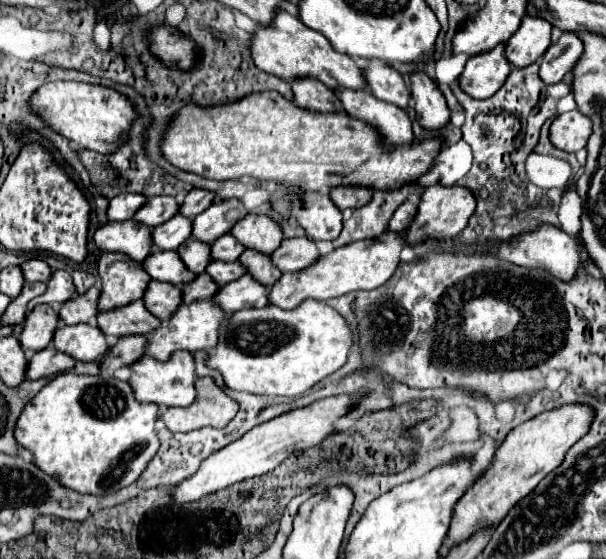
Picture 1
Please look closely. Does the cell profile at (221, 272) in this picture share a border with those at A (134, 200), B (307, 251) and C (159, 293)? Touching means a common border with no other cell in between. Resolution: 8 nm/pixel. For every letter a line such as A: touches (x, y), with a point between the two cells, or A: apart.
A: apart
B: apart
C: apart

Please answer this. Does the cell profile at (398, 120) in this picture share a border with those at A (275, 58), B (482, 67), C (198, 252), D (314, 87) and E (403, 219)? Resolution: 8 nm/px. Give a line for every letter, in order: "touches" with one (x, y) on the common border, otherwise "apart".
A: touches (350, 89)
B: apart
C: apart
D: touches (339, 100)
E: apart

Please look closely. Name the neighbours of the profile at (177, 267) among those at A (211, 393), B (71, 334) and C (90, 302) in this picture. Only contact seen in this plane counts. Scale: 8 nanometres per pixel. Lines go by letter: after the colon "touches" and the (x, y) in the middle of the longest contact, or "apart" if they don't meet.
A: apart
B: apart
C: apart

